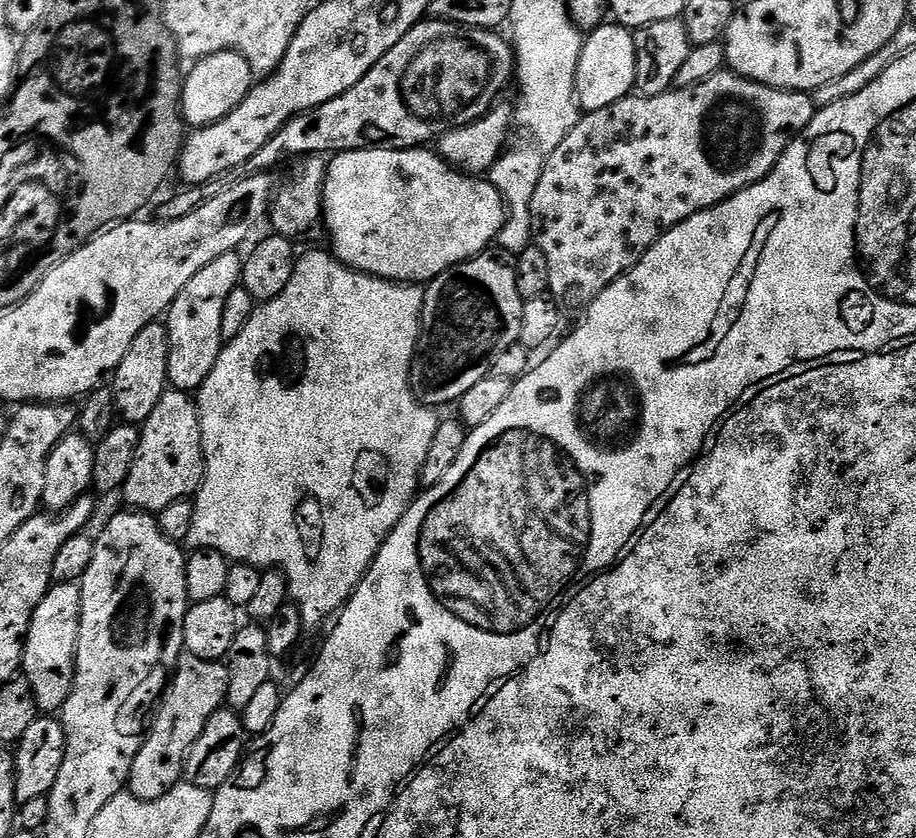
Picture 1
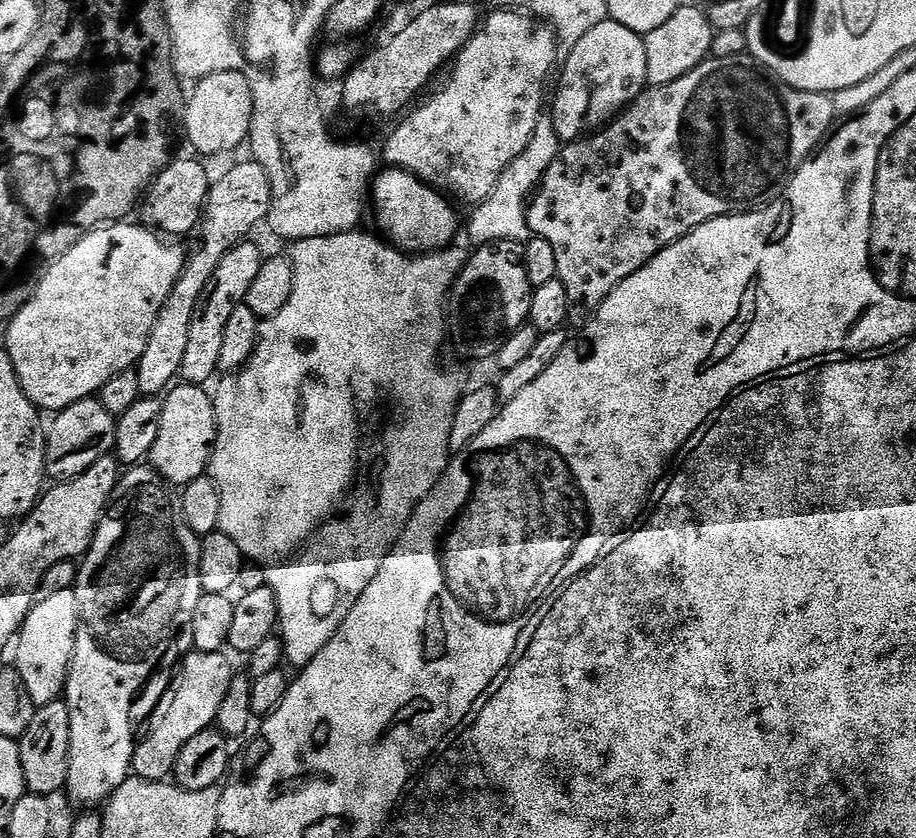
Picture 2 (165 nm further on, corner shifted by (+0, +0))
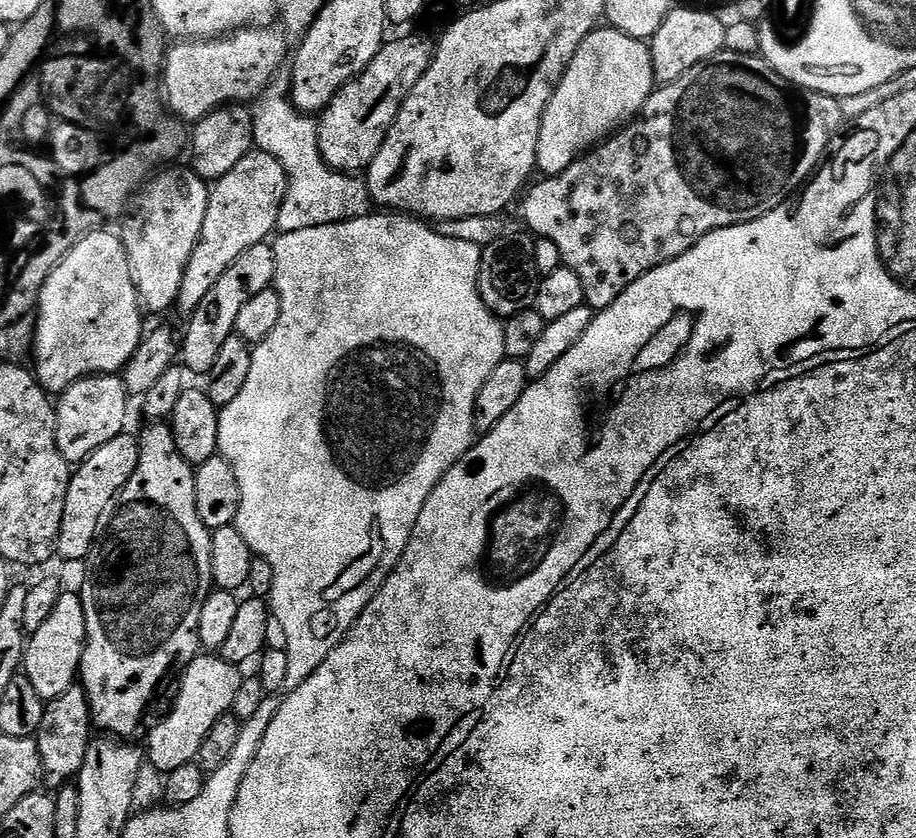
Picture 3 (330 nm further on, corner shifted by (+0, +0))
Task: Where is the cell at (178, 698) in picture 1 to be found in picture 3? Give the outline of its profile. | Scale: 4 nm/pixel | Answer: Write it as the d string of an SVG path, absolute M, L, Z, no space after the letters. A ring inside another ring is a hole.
M200 654L187 663L188 669L180 680L180 693L177 694L168 717L158 721L148 736L147 763L153 764L161 774L173 772L178 770L178 766L186 766L195 761L214 722L231 713L234 694L238 694L240 689L241 669L221 660L219 655Z

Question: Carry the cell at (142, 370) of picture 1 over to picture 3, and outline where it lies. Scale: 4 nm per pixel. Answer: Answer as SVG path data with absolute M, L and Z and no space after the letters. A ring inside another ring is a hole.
M259 150L247 152L242 162L238 162L234 170L230 170L230 174L226 174L211 185L209 206L206 210L205 222L202 224L200 240L182 274L182 288L178 290L175 303L177 309L181 308L184 314L191 314L202 302L202 298L210 294L210 286L214 286L214 282L218 282L218 278L222 278L222 274L226 274L226 270L234 266L234 262L238 262L238 258L242 258L242 254L246 254L250 246L265 243L277 231L278 214L284 204L287 189L288 175L286 170L282 170L282 162Z

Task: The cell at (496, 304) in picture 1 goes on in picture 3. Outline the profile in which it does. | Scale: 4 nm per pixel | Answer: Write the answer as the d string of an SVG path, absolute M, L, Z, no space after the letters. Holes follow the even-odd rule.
M531 235L495 240L480 254L480 297L495 316L507 318L533 307L536 302L538 273L534 266L536 240Z

